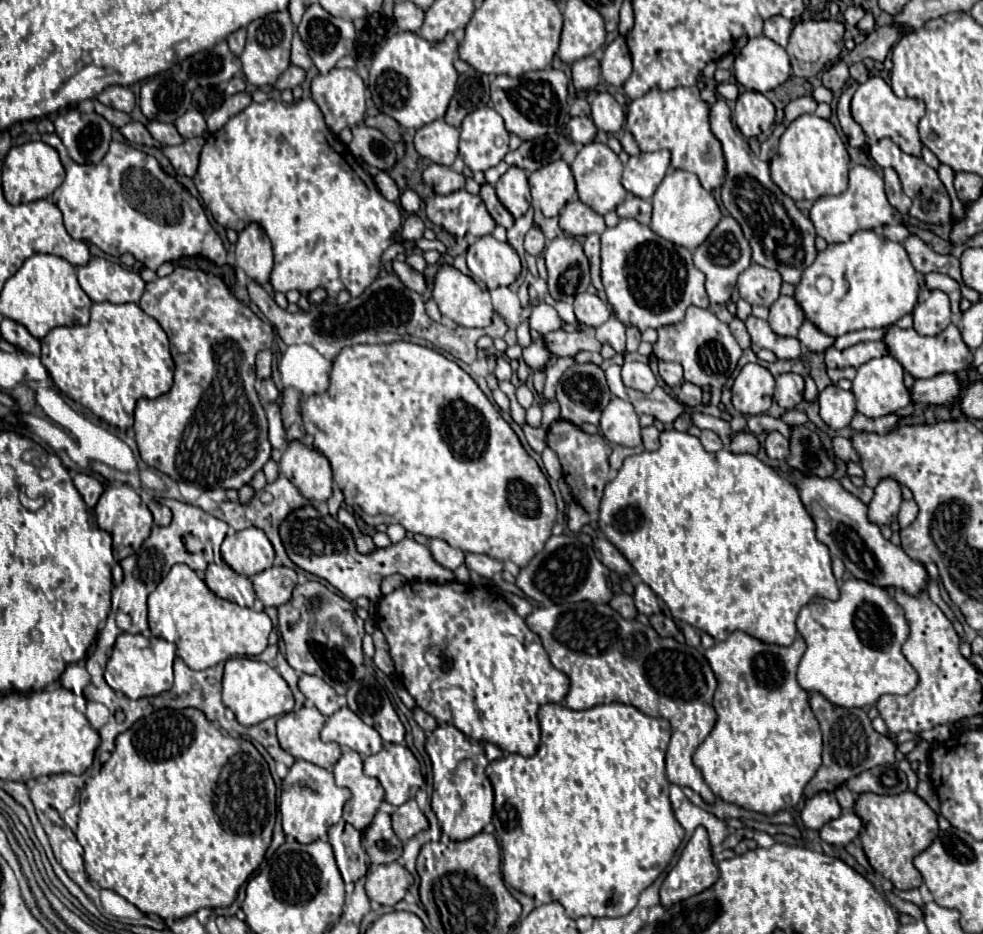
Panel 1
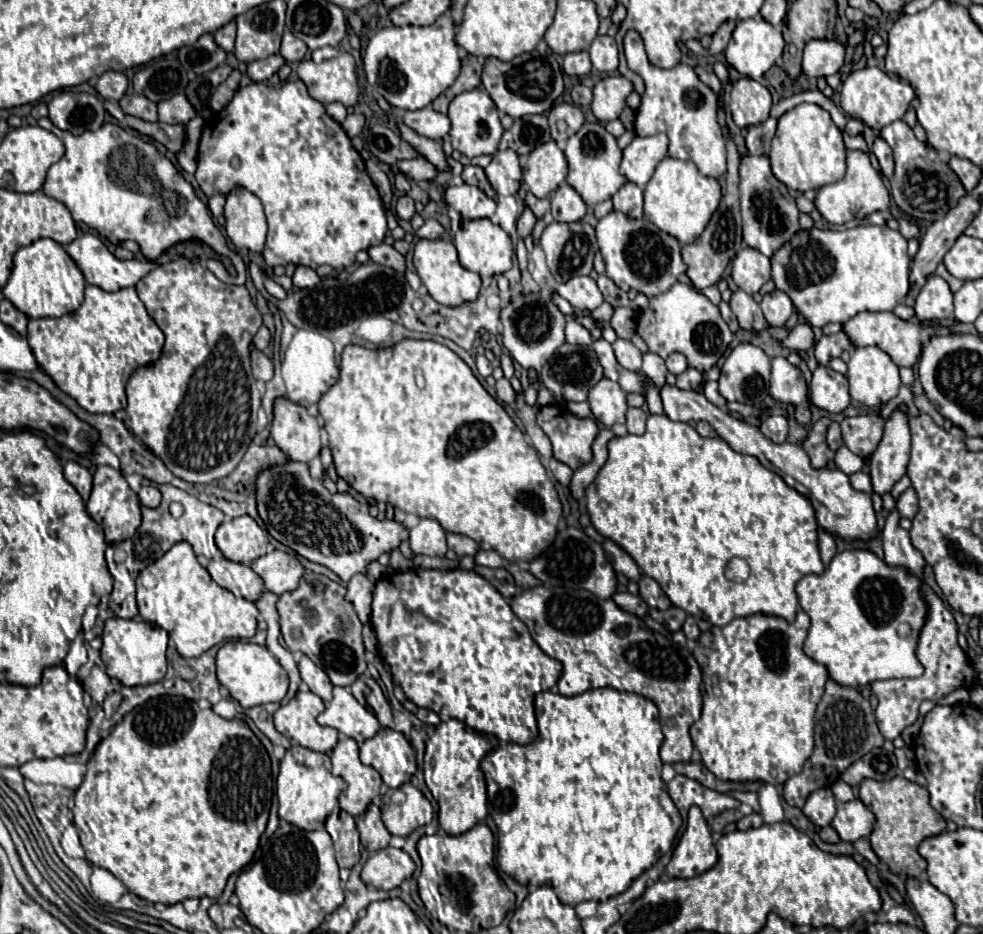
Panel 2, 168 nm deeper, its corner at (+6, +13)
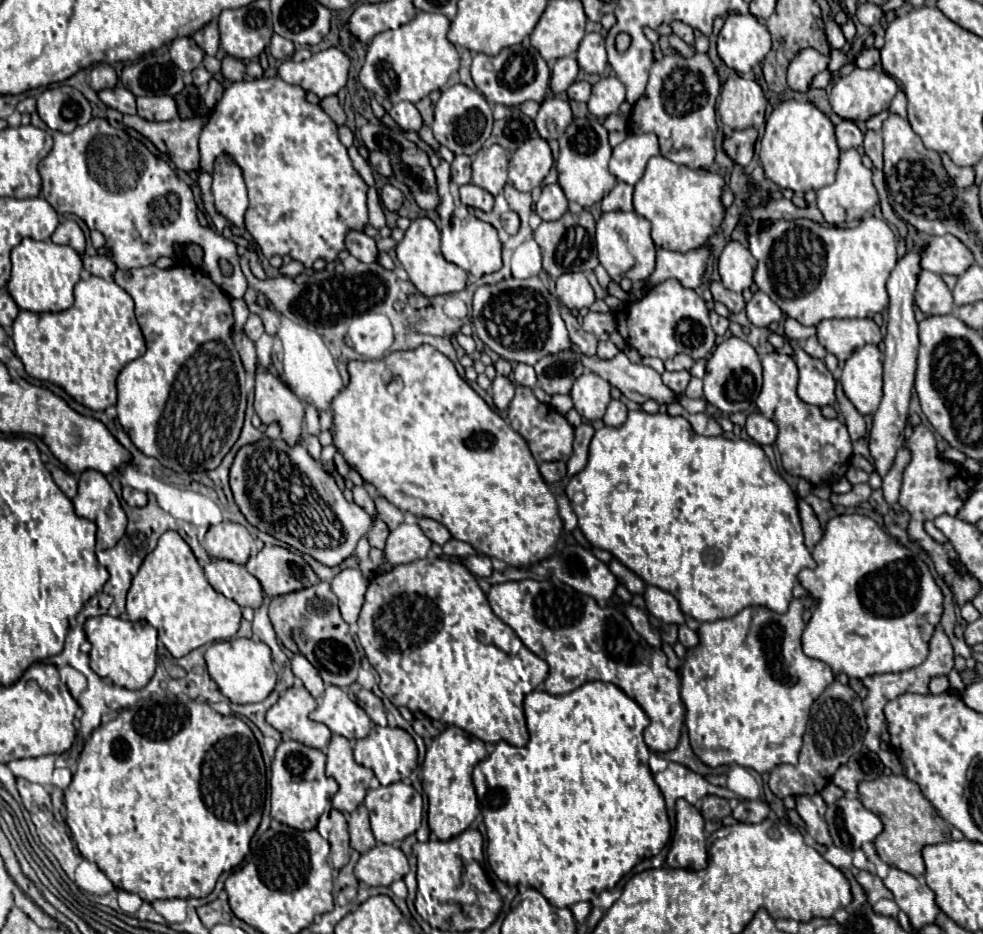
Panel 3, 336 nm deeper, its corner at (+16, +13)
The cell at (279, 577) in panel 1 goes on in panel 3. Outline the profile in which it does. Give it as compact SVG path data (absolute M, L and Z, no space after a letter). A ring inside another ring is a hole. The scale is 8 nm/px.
M266 546L246 562L246 570L256 576L268 596L288 594L312 586L318 578L304 558L282 546Z

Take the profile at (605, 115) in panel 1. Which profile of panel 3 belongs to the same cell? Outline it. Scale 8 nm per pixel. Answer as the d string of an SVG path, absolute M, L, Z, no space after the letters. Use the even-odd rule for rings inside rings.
M608 76L608 78L602 78L600 82L596 82L592 86L592 96L588 100L588 110L590 114L598 116L598 118L606 118L614 112L618 112L620 104L624 102L624 84L614 78L614 76Z

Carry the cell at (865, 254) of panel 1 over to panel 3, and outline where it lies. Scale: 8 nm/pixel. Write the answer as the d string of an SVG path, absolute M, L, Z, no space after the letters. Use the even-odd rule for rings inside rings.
M866 216L856 228L836 228L828 230L812 220L768 220L764 232L748 238L750 252L758 260L754 282L762 292L766 292L780 310L798 320L804 326L816 326L828 318L872 318L876 312L888 308L886 280L896 266L896 236L890 226L876 218Z

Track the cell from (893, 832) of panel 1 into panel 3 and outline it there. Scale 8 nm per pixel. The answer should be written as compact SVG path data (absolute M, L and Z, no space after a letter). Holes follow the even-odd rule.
M878 776L876 780L860 782L858 784L858 798L874 812L882 824L884 830L876 836L874 848L878 856L898 870L904 870L916 878L924 874L924 860L922 860L922 848L926 844L938 844L950 840L950 826L938 816L938 812L932 808L932 804L924 798L918 784L908 780L906 776Z

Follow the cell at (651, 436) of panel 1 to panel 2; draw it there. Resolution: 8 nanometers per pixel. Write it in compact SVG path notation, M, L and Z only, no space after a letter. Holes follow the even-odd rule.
M628 408L626 412L626 426L630 434L642 434L646 428L646 414L642 408Z

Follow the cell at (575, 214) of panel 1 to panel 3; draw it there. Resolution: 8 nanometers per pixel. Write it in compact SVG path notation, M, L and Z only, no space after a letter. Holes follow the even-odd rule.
M548 184L538 202L536 202L536 214L542 220L560 220L568 212L568 200L558 184Z

